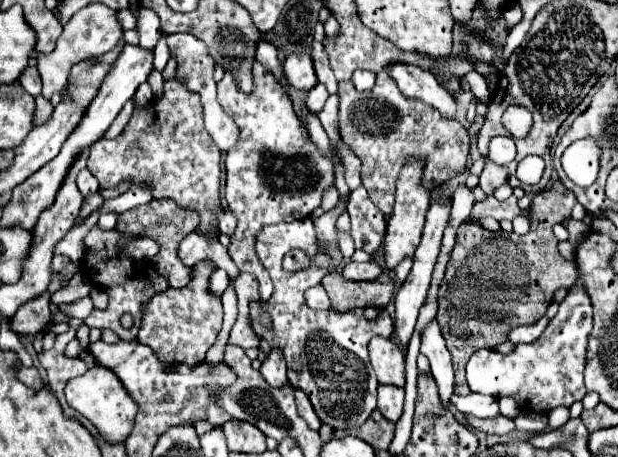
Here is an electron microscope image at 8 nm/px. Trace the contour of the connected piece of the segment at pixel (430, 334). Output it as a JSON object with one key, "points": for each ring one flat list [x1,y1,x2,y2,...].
{"points":[[431,321,421,331,421,353,429,359,433,377,439,387,441,403,443,407,449,407,449,397,453,395,453,367,451,367,451,355,445,347,445,339,439,331,437,321]]}

